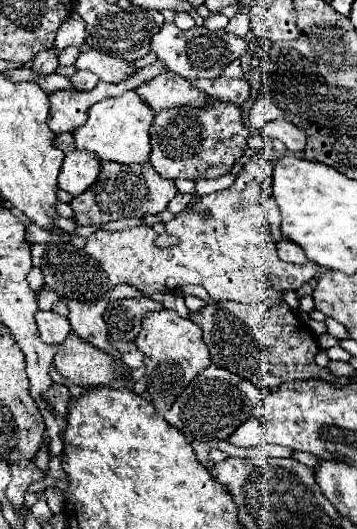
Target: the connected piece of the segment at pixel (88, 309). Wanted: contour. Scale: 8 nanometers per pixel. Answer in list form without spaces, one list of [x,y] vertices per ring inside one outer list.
[[[64,299],[62,301],[68,305],[70,313],[68,313],[68,321],[70,321],[70,327],[76,335],[80,335],[84,341],[92,343],[94,347],[114,355],[120,361],[120,355],[116,349],[112,349],[110,341],[108,341],[108,329],[106,329],[106,323],[102,319],[102,313],[106,309],[106,299],[100,299],[100,301],[94,301],[94,303],[82,303],[82,301],[76,301],[76,299]]]

